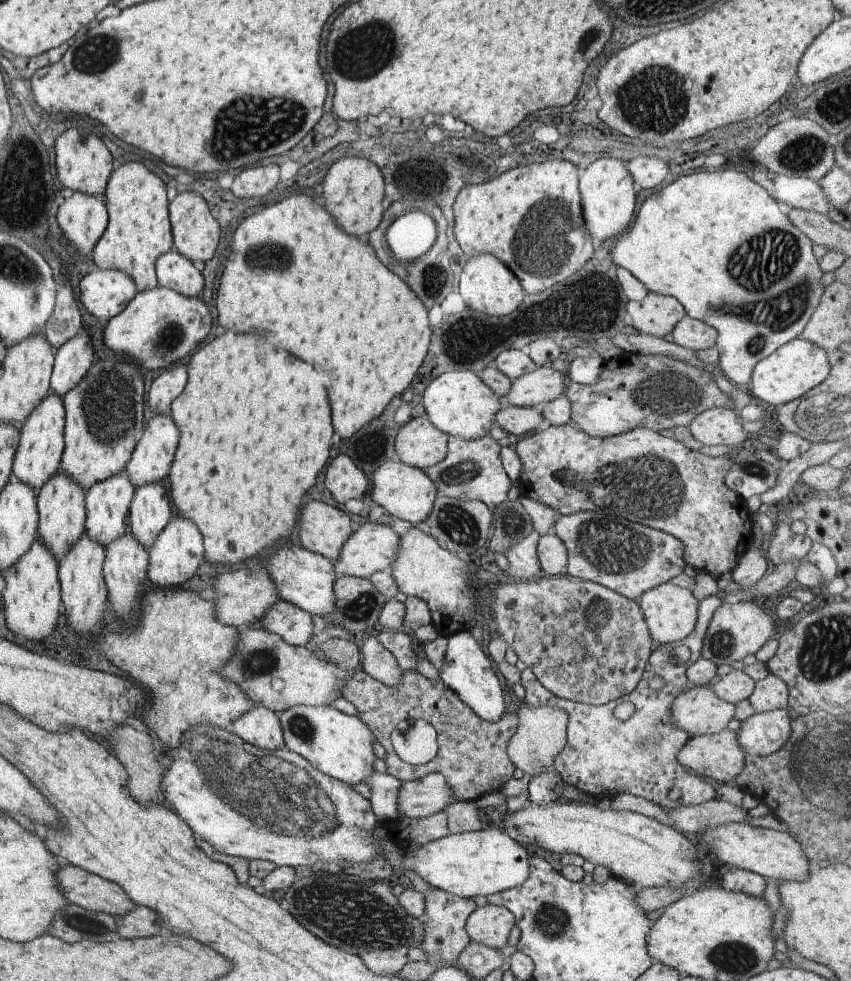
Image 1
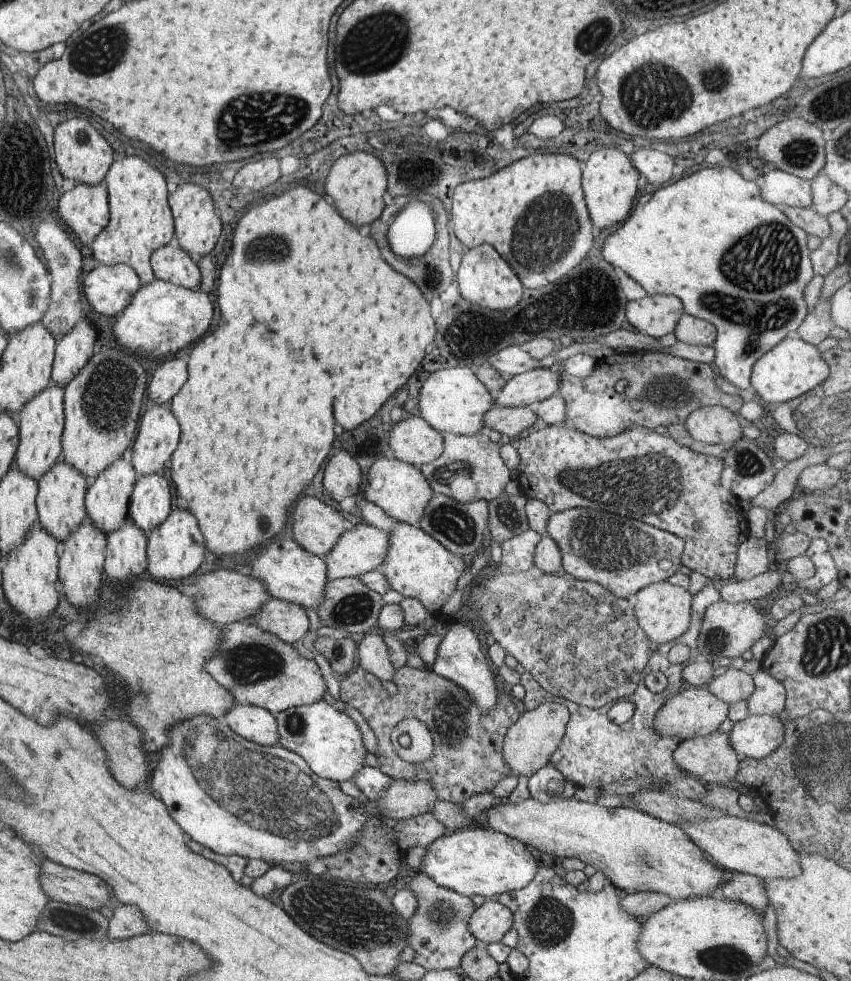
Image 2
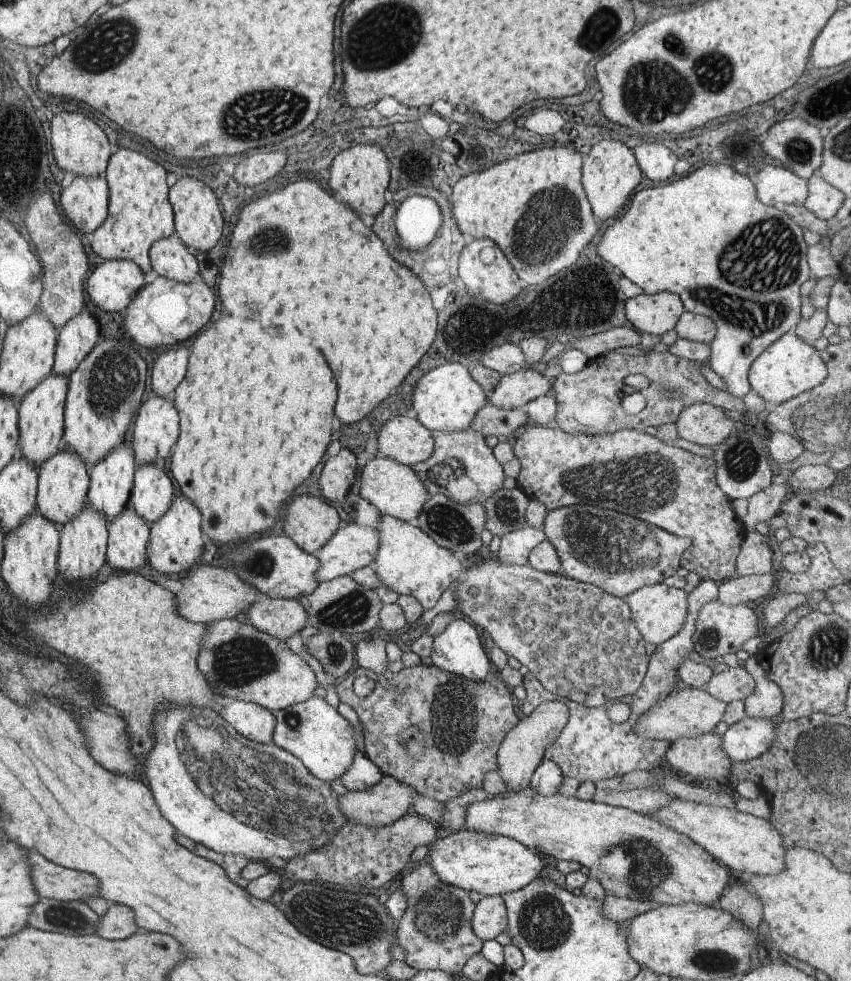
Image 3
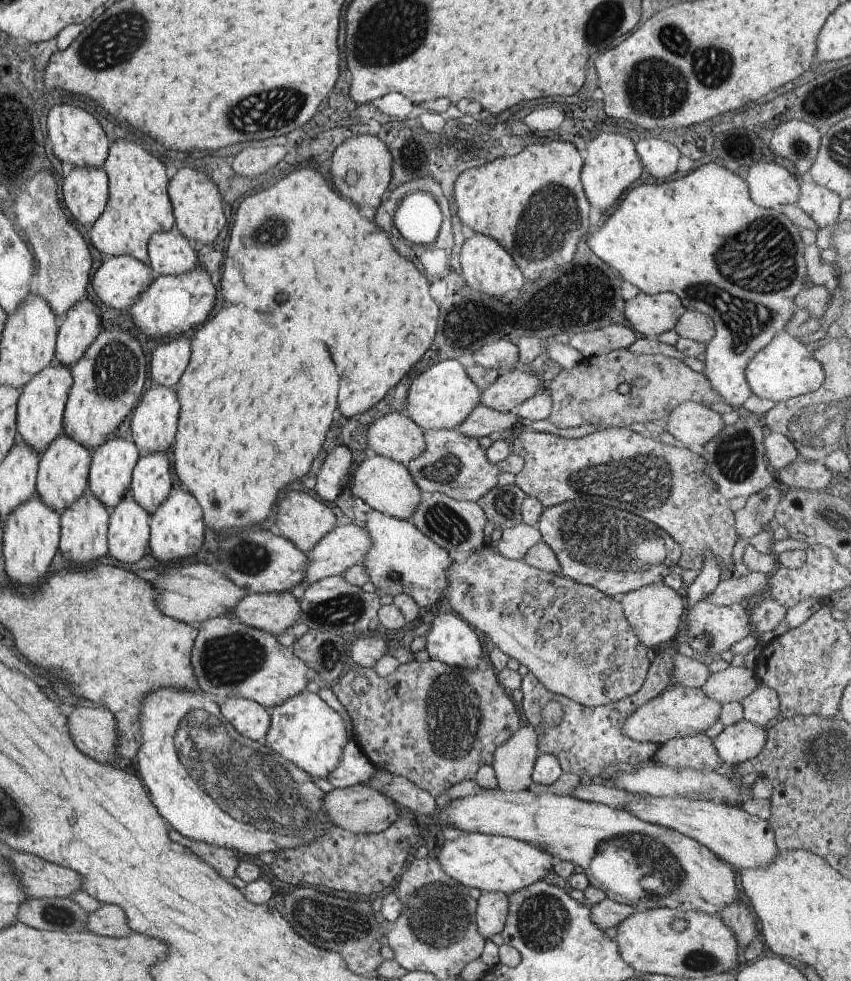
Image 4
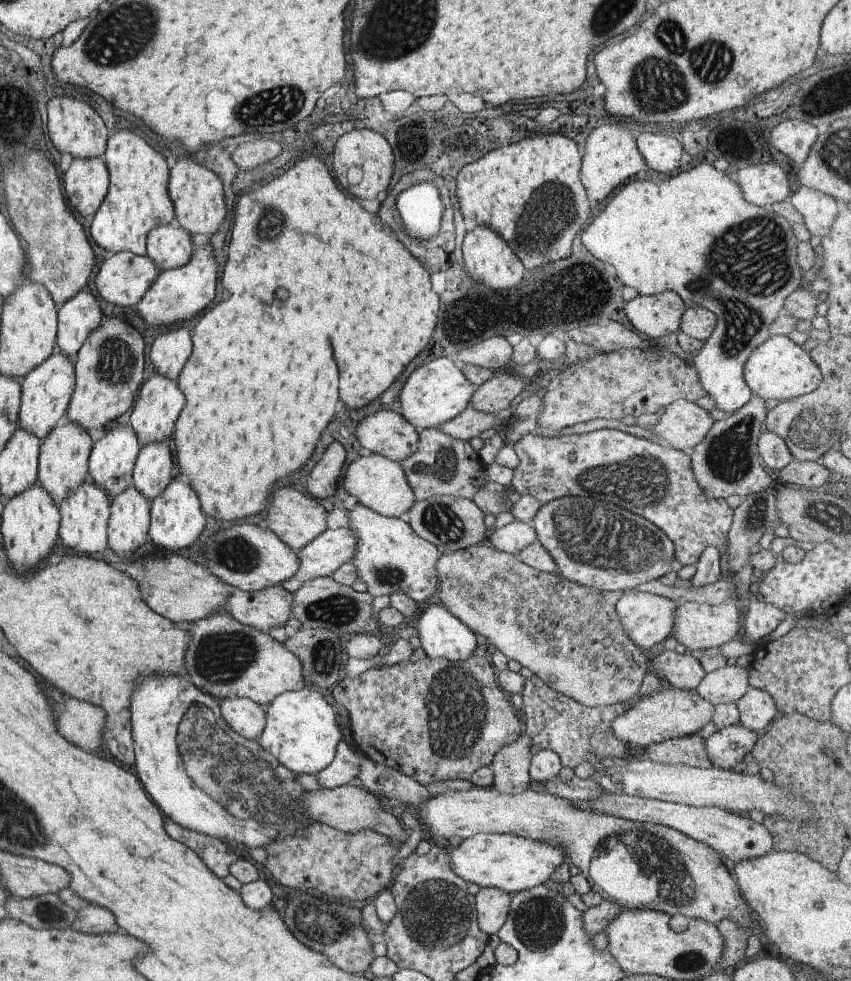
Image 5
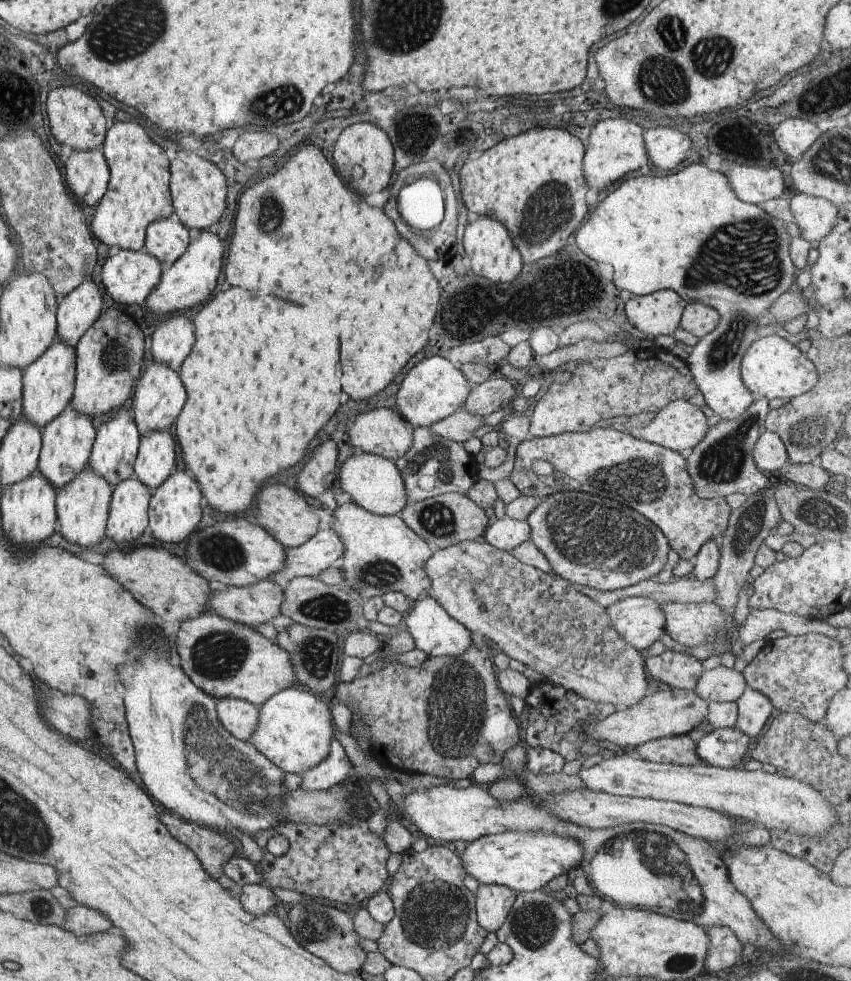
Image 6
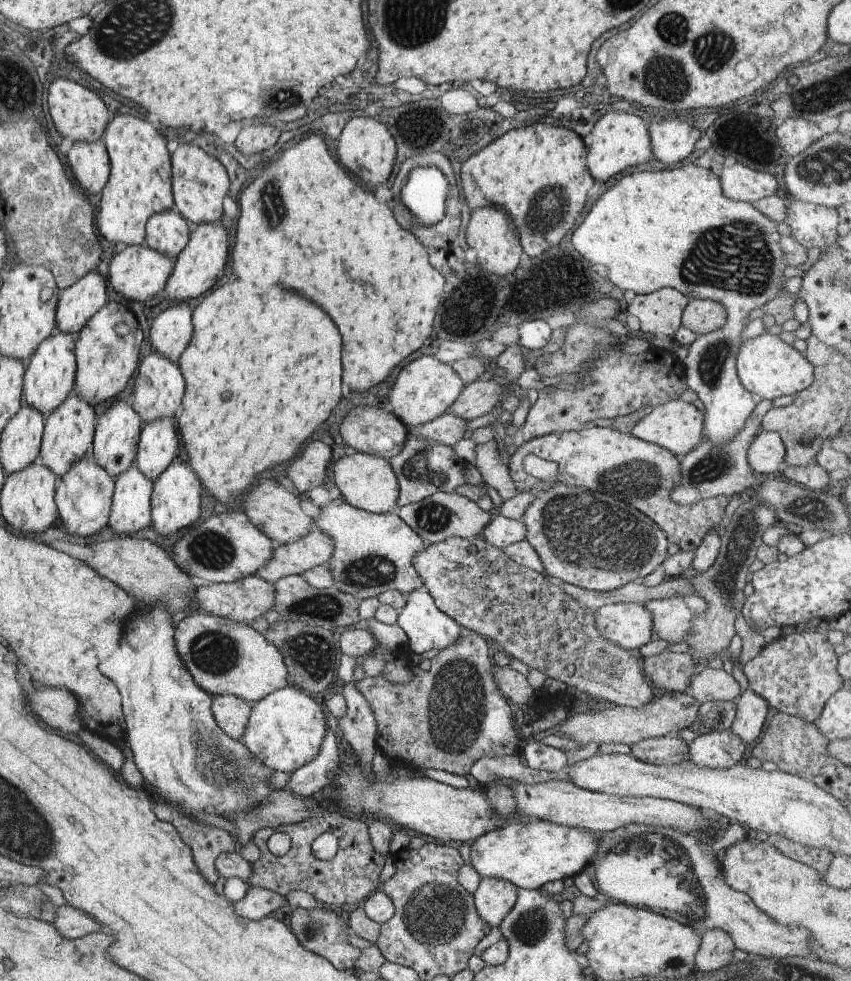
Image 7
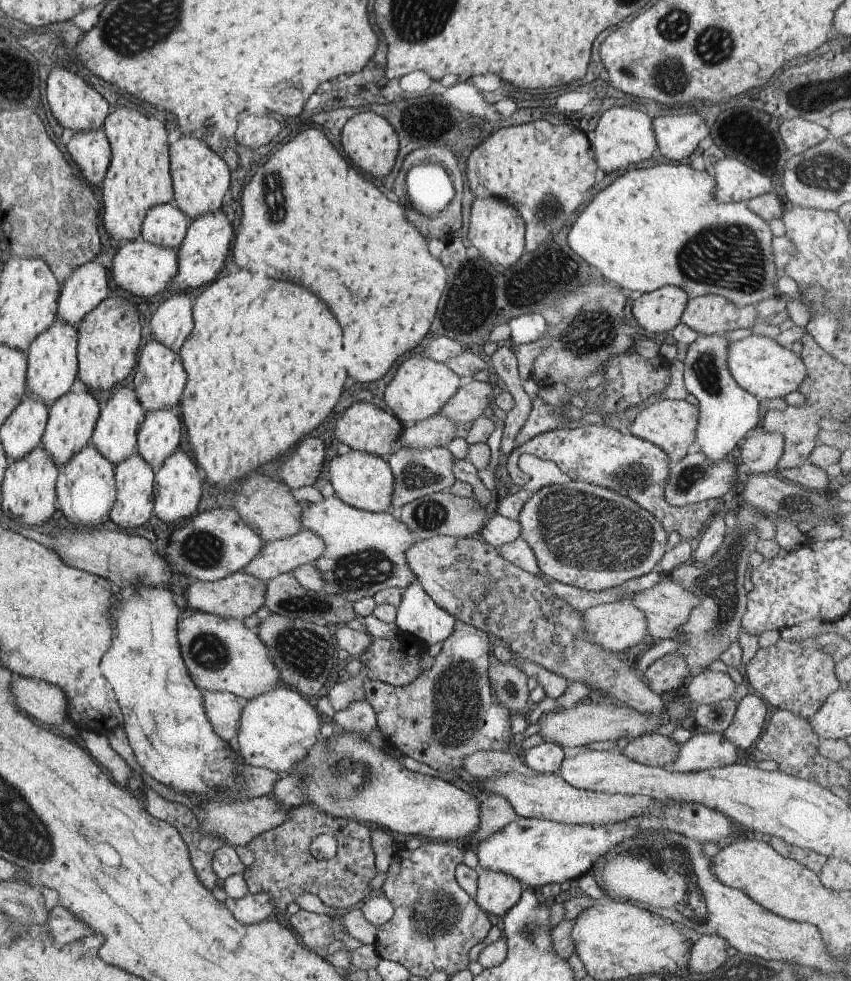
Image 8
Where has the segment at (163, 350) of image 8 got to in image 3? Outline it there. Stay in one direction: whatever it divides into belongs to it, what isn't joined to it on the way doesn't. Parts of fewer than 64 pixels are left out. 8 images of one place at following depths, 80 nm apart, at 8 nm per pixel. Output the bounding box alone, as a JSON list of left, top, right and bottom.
[131,394,178,466]

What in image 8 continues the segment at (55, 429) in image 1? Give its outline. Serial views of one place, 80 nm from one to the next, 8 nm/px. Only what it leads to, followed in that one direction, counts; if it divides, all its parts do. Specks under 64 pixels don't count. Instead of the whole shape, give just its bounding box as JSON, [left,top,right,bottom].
[26,320,76,405]

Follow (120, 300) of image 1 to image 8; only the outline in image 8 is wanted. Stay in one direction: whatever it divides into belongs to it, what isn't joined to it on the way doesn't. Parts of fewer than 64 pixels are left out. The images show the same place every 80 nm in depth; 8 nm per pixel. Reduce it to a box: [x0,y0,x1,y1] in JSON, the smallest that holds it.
[111,236,177,298]

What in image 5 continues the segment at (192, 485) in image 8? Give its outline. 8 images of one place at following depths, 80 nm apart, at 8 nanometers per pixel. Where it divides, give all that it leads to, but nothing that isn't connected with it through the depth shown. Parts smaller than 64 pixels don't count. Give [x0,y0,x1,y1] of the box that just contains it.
[148,478,205,553]

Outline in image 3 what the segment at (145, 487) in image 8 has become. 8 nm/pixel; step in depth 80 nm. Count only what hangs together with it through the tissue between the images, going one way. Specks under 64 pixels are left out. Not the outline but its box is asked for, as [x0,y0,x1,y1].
[106,506,148,573]

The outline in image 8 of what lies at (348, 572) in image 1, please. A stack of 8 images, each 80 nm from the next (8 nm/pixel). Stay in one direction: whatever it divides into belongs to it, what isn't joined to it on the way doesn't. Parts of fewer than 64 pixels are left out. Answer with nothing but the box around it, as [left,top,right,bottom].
[241,528,323,584]

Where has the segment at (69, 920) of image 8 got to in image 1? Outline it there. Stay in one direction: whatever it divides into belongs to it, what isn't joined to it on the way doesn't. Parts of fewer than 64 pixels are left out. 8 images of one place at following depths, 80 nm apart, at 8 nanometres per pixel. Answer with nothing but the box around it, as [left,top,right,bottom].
[116,908,163,939]

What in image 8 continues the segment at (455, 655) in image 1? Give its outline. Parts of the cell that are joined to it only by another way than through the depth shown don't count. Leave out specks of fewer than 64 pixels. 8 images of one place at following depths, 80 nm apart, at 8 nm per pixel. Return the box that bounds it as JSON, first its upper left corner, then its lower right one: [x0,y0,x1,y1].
[394,581,455,649]

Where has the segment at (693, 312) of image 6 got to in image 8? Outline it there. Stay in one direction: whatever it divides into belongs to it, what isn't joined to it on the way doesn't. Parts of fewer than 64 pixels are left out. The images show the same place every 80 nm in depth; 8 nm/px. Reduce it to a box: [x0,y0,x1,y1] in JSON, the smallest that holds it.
[680,294,757,335]

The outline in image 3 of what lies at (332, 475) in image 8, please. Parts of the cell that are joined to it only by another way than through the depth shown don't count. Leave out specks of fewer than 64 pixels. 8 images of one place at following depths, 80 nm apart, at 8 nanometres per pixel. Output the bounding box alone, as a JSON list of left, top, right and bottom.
[359,455,429,522]

